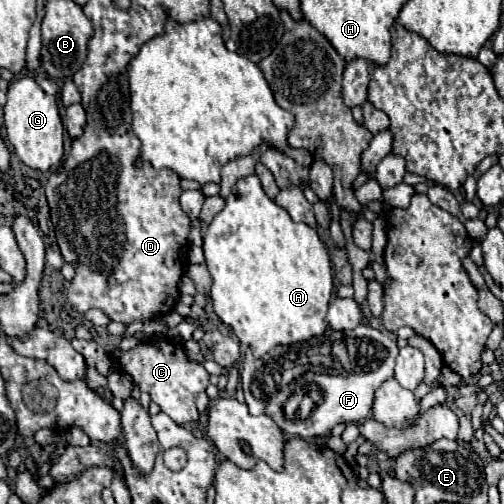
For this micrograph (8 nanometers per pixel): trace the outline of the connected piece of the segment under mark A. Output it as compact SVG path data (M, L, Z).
M257 175L241 177L227 205L213 217L203 235L205 263L213 279L211 299L219 319L231 327L243 345L253 347L255 357L263 357L275 345L291 345L321 335L327 329L325 313L333 295L333 273L327 247L321 243L317 231L307 223L295 223L289 213L269 199Z

